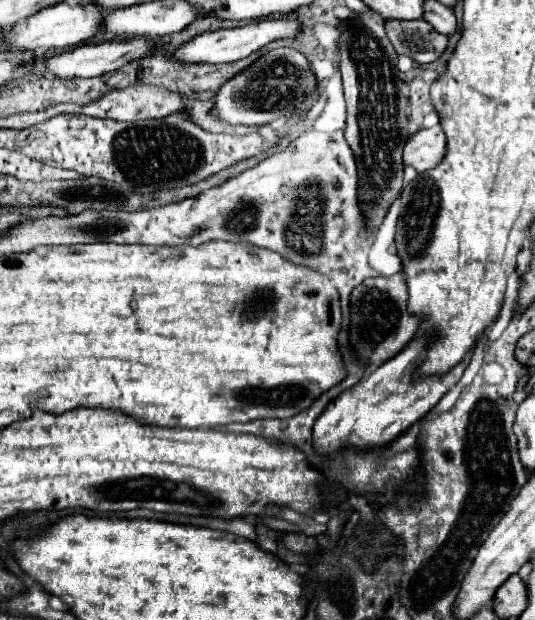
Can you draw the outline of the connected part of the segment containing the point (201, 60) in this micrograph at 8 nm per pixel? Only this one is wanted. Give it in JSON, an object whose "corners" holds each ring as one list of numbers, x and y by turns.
{"corners":[[261,20,261,22,251,22,241,28,231,28,231,30,217,30,217,32,205,32,201,36,195,36,191,42,183,44,175,52,175,60,183,64,221,64,221,62,235,62,241,58,251,56,253,52,261,50,273,40,285,40,285,38,295,38,301,32,301,24,297,20]]}

